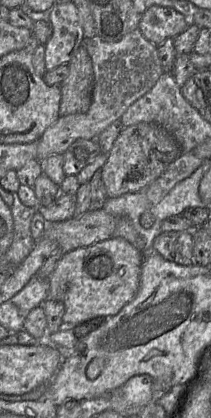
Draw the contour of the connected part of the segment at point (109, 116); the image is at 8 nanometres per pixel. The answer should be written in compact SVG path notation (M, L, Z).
M138 28L126 34L117 42L108 42L96 35L93 38L84 38L81 46L85 46L92 61L93 88L91 105L86 113L60 116L53 125L45 130L36 141L36 160L38 161L42 161L51 155L62 155L78 139L96 139L109 125L118 121L131 104L146 94L163 74L157 54L157 46L147 41Z

